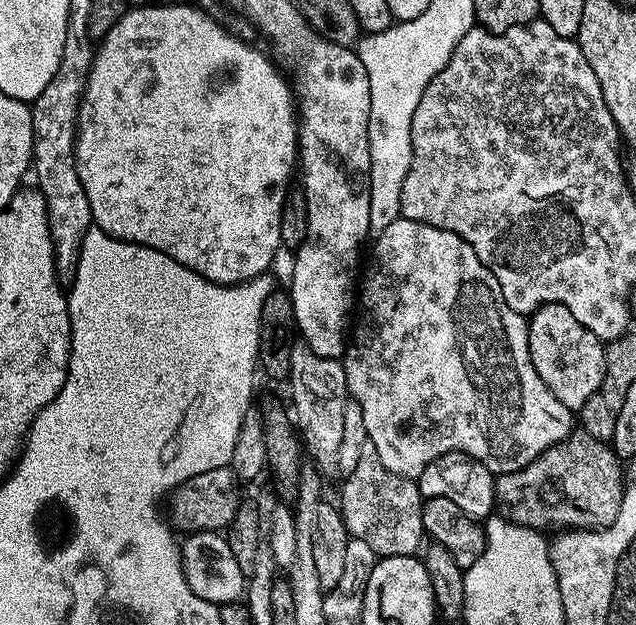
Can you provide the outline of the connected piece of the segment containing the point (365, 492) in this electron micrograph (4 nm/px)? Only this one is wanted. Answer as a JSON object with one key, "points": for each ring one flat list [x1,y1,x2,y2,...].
{"points":[[366,442,358,465,343,482,338,506,351,538,366,541,366,545,370,545,370,549,374,549,380,557,416,555,421,550,426,536,422,525,424,504,417,480,390,473,390,469,386,469,378,458,378,449]]}

